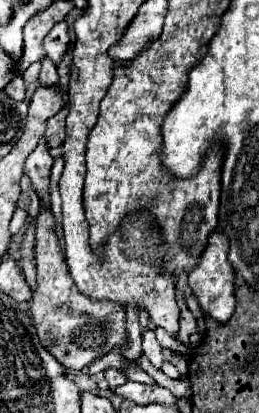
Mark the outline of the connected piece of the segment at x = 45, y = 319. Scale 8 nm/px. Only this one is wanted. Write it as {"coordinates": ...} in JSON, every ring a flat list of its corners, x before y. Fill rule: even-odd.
{"coordinates":[[45,139,39,141,37,149,27,157,25,161,25,173,29,175,35,191,41,197,41,213,37,219,37,245,35,245,35,261,37,261,37,291,33,293,33,299,29,301,33,325,37,327,37,333,41,337,41,343,45,349,69,371,81,371,83,367,89,367,95,359,103,357,115,347,127,345,127,327,125,327,125,305,115,301,91,301,85,293,81,293,65,265,65,255,61,251,57,233,55,233,55,217,51,213,49,203,49,175,53,167,53,157,49,155,49,149,45,145],[75,309,101,309,93,319,83,319,91,315,75,313],[81,341,87,341,87,347,83,347]]}

